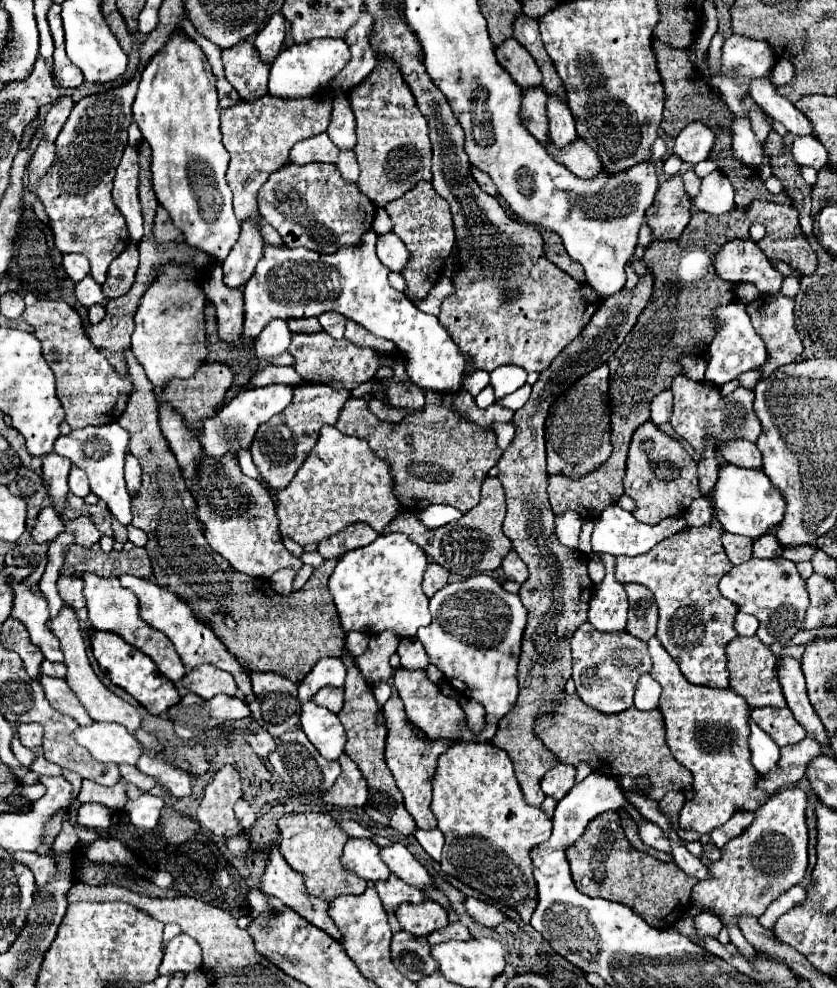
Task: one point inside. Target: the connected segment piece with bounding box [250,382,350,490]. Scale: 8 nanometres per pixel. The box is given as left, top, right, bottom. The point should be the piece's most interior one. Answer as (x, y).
(280, 446)

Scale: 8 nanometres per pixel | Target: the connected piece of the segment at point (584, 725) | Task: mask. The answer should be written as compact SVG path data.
M562 696L554 716L544 716L536 722L536 734L544 740L546 748L552 750L564 764L588 762L594 772L614 778L624 790L636 790L634 778L644 774L650 778L648 798L662 800L668 790L682 790L690 798L690 772L682 770L670 754L664 738L664 722L660 710L624 710L622 714L598 714L590 710L578 696Z

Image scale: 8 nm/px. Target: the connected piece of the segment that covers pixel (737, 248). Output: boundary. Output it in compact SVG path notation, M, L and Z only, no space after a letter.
M734 240L722 246L714 268L722 280L750 282L760 294L776 294L784 280L754 240Z

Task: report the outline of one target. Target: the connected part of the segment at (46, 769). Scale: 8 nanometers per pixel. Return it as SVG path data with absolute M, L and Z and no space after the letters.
M38 756L38 758L34 760L34 764L30 766L30 770L34 770L34 772L40 774L40 776L60 776L60 774L62 774L62 768L60 768L58 764L46 760L44 756Z

